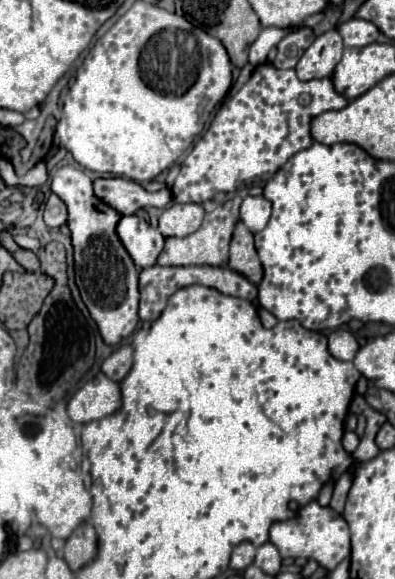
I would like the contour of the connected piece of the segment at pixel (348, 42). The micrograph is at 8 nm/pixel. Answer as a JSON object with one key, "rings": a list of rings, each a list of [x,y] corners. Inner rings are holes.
{"rings":[[[351,18],[349,22],[343,22],[339,26],[339,34],[343,36],[345,46],[361,48],[361,46],[367,46],[367,44],[371,44],[371,42],[377,40],[379,28],[373,22],[369,22],[369,20]]]}

